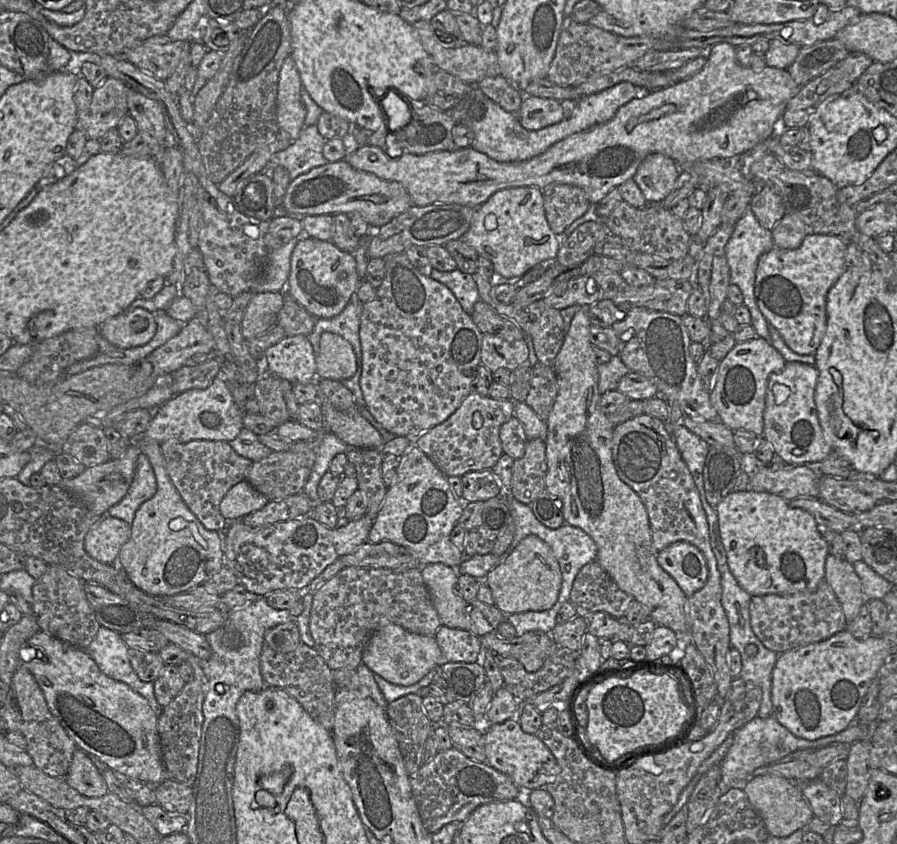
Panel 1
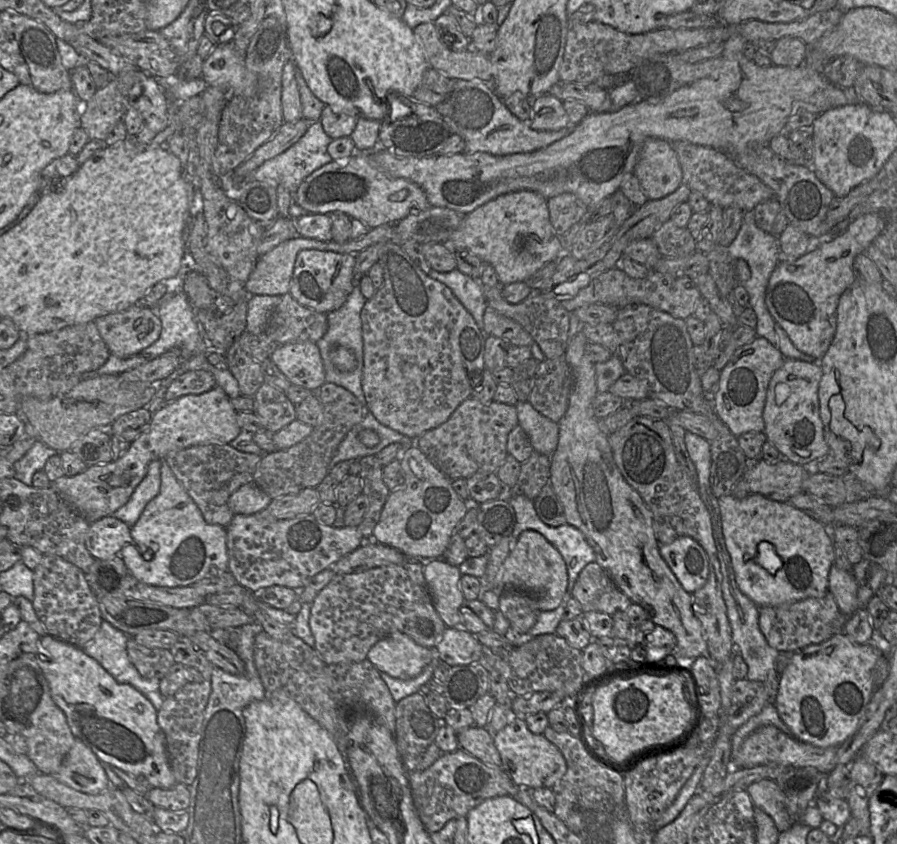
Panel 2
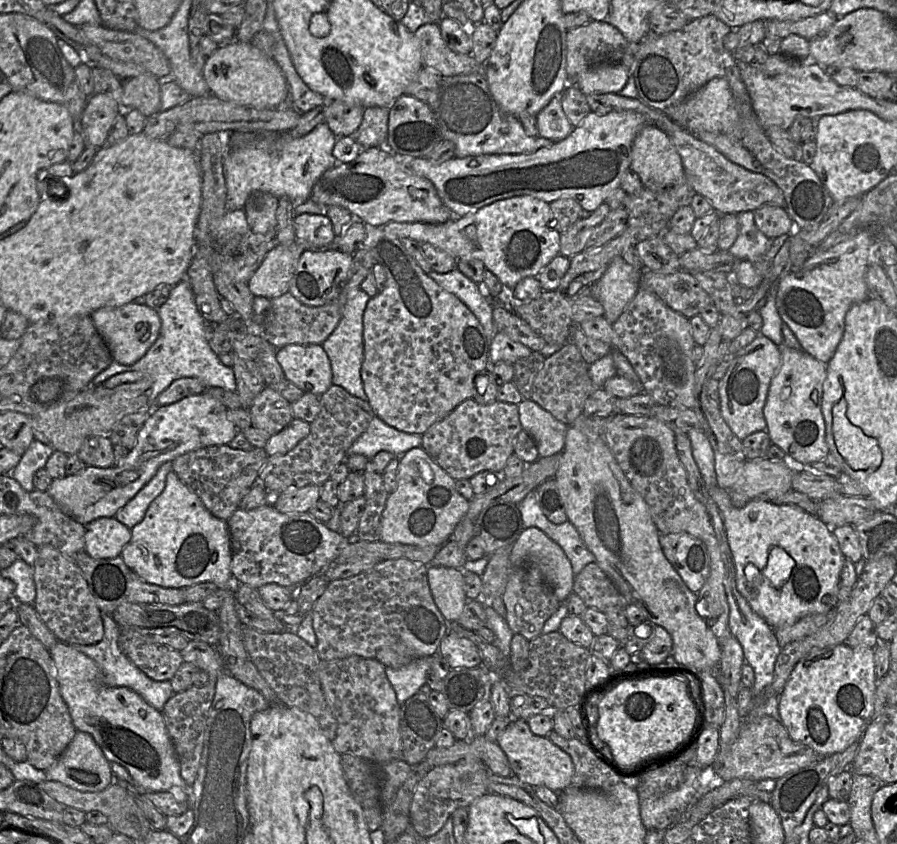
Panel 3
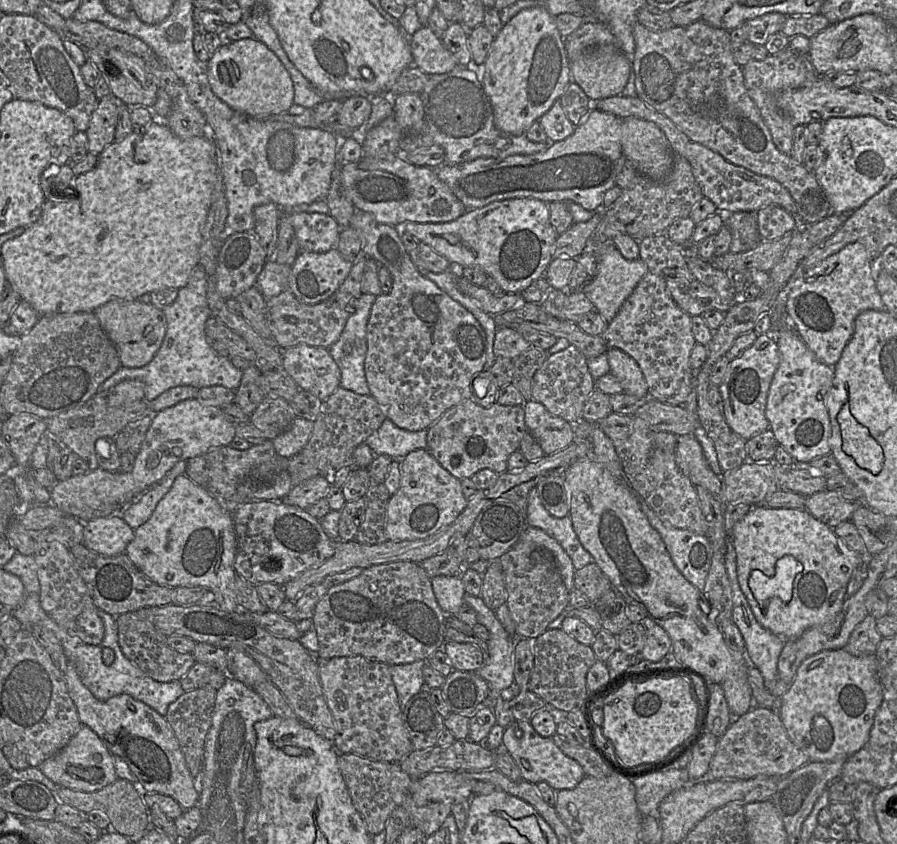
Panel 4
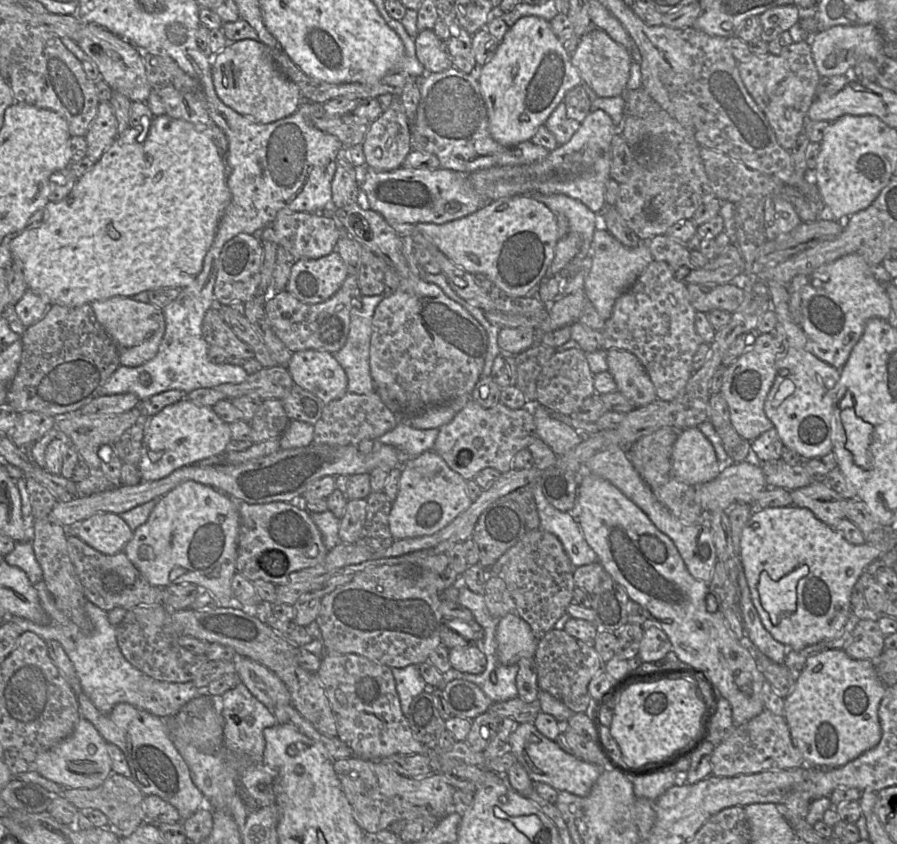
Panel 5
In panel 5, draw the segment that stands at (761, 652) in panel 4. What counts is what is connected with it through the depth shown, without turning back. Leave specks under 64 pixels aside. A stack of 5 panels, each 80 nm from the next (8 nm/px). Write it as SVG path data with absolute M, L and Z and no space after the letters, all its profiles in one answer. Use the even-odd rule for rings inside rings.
M742 565L737 577L737 591L744 633L769 659L775 663L783 664L788 648L775 640L762 624L760 616L751 600Z

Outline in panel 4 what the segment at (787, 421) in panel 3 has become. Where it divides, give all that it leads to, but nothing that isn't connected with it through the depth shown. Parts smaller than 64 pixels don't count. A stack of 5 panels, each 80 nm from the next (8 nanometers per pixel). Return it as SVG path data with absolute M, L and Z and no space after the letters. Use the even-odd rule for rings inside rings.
M778 329L775 340L780 362L770 385L765 416L776 440L795 462L809 463L831 452L827 399L833 383L834 367L819 360L794 329Z

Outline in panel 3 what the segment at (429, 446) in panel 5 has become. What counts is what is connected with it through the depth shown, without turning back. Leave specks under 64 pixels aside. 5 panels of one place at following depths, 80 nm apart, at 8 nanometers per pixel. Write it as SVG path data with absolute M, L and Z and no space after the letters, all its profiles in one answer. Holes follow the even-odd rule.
M375 416L367 430L352 444L349 454L361 454L371 460L378 452L388 451L399 458L421 444L422 435L400 431Z

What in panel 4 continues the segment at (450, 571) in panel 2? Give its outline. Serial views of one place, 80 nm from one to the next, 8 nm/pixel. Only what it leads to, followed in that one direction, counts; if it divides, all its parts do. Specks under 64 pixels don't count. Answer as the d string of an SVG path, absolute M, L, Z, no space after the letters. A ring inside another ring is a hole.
M460 575L431 578L432 589L441 609L446 614L456 613L464 602L464 584Z

